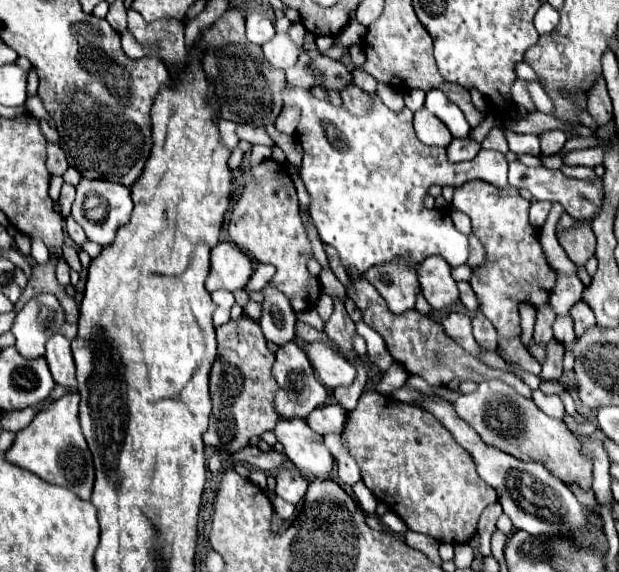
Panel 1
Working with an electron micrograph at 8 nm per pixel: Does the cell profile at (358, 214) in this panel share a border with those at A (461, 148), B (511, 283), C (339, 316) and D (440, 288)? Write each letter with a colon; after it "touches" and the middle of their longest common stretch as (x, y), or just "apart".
A: touches (461, 161)
B: touches (484, 181)
C: apart
D: touches (439, 256)

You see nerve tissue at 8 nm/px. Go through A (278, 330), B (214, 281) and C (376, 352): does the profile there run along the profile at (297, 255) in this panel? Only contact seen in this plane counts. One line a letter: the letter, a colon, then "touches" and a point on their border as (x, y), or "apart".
A: touches (284, 295)
B: touches (237, 245)
C: apart

